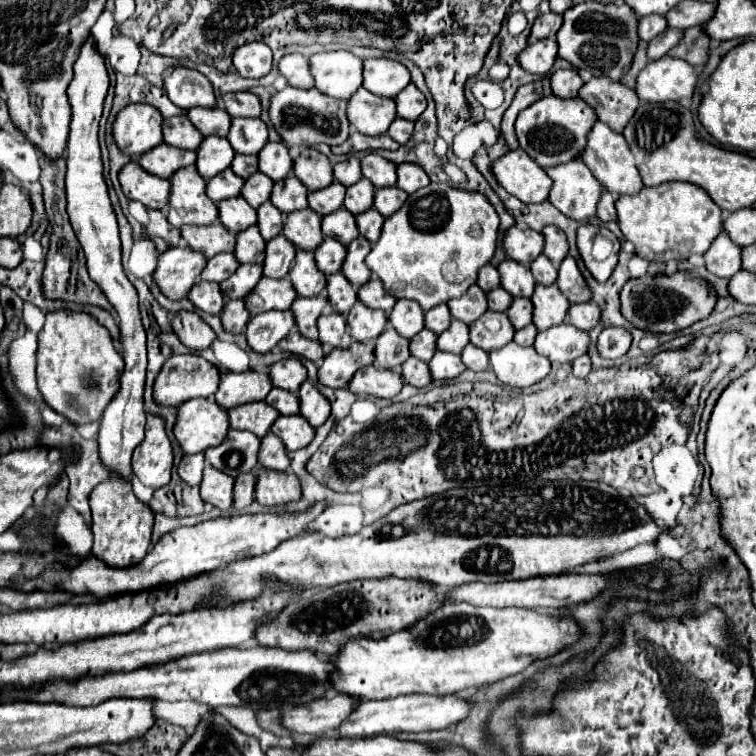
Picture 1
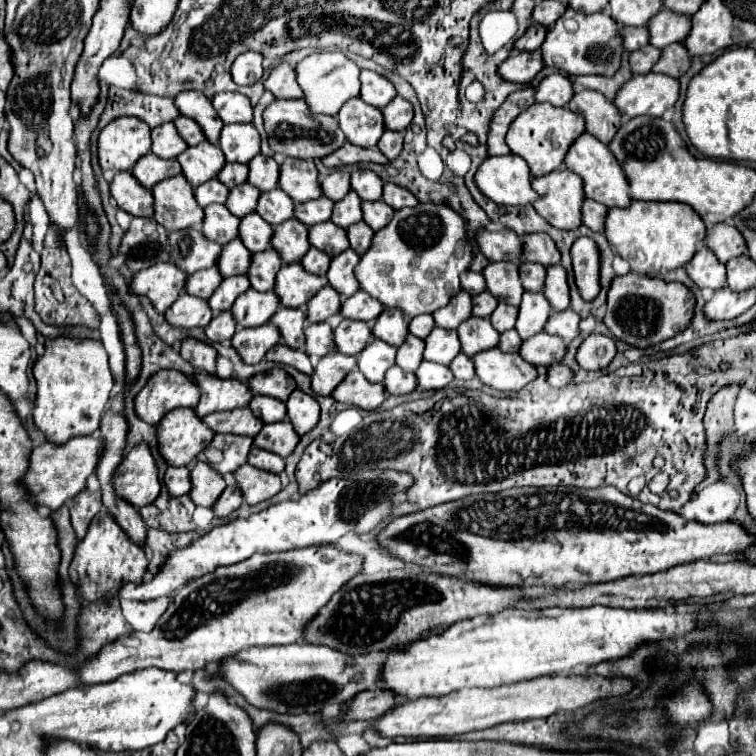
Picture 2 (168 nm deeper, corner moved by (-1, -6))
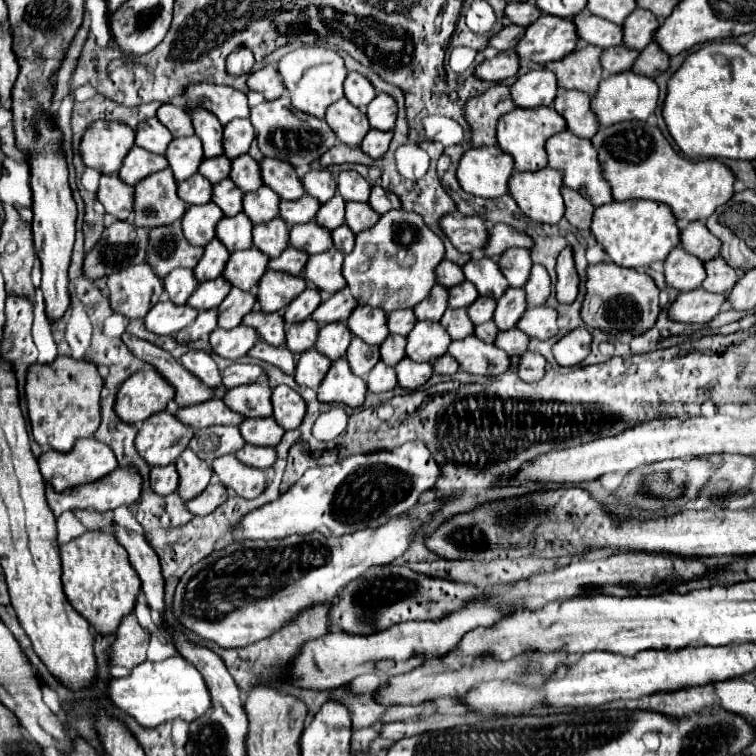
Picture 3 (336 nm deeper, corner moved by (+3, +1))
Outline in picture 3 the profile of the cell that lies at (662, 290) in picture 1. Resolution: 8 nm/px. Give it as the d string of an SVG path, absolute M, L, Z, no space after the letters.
M598 263L588 265L586 269L586 295L582 301L580 317L588 327L598 327L602 331L630 331L632 335L644 333L650 329L660 313L658 287L652 277L638 273L636 269L626 269L616 263Z

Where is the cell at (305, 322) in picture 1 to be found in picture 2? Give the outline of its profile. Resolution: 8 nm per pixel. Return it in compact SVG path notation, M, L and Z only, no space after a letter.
M280 306L274 318L270 318L272 324L280 328L282 338L290 348L296 350L306 350L306 336L304 336L304 326L306 326L306 312L302 308L290 310L286 306Z

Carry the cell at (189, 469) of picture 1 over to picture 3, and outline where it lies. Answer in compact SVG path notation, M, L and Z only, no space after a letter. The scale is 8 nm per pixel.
M166 465L166 467L152 467L150 469L150 487L158 493L158 495L170 495L176 491L178 487L178 473L174 465Z

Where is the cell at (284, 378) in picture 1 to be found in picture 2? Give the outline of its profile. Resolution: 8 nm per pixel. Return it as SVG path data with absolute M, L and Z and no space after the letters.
M272 368L268 372L258 372L250 378L250 388L254 394L266 394L286 402L290 392L296 390L296 382L282 368Z

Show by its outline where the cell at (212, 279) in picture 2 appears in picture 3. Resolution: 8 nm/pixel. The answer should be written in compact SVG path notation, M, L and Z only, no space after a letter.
M174 269L170 271L170 275L164 277L166 297L176 305L184 305L186 299L194 293L196 285L198 281L194 279L192 269Z

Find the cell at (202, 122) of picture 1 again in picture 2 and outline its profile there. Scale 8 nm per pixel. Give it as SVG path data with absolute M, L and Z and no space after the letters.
M178 116L178 118L174 120L174 124L176 124L180 136L188 142L188 146L196 146L196 144L200 144L202 140L206 140L206 136L202 134L202 128L200 128L192 118Z

